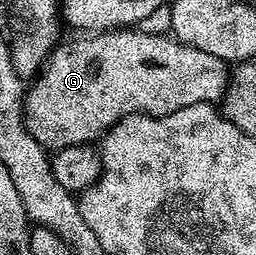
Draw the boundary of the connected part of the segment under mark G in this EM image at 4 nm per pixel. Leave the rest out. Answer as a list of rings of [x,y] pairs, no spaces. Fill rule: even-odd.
[[[100,30],[95,34],[88,34],[85,40],[72,40],[69,44],[57,43],[52,53],[44,61],[43,68],[38,75],[27,85],[24,94],[24,125],[30,130],[32,137],[40,143],[43,148],[55,150],[66,146],[78,146],[79,144],[92,144],[99,141],[109,128],[113,128],[123,116],[165,116],[174,110],[180,110],[194,104],[211,104],[223,101],[224,93],[228,90],[230,83],[230,64],[222,58],[214,58],[214,54],[206,54],[206,50],[195,48],[189,44],[181,44],[179,40],[171,35],[155,36],[152,32],[136,32],[140,30]]]

